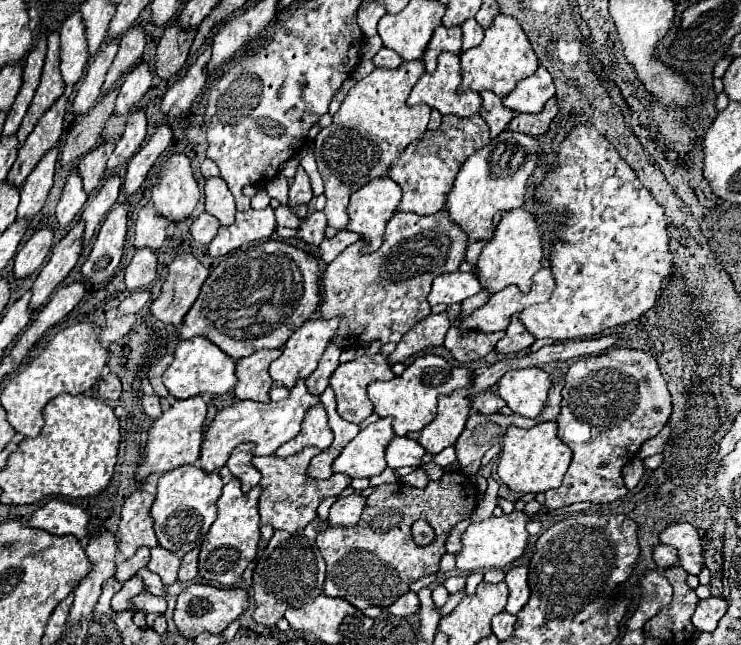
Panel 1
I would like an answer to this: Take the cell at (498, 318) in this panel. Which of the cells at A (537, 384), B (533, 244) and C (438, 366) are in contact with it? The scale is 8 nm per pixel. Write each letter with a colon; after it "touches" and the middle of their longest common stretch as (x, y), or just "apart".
A: apart
B: touches (510, 285)
C: apart

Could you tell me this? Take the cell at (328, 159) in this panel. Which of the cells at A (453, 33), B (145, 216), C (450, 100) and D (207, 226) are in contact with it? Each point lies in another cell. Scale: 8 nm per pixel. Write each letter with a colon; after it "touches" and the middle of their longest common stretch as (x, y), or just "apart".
A: touches (422, 65)
B: apart
C: touches (410, 92)
D: apart

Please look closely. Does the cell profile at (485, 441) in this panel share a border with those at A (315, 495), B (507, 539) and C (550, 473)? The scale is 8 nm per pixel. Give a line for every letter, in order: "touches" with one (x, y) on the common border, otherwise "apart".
A: apart
B: apart
C: touches (504, 435)

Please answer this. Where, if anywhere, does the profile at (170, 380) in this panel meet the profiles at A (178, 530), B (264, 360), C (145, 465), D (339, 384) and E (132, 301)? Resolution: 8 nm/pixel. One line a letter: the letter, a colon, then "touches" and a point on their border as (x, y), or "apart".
A: apart
B: touches (235, 374)
C: touches (190, 397)
D: apart
E: apart

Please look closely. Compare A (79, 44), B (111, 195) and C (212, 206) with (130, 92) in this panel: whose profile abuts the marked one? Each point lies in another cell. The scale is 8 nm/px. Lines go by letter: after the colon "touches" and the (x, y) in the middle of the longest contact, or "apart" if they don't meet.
A: apart
B: apart
C: apart

